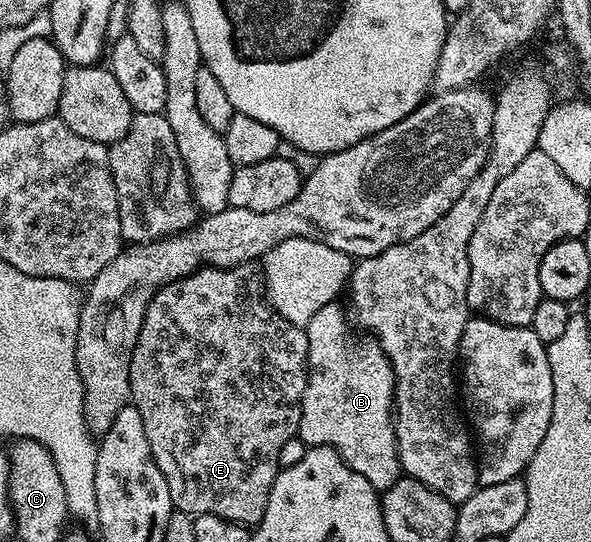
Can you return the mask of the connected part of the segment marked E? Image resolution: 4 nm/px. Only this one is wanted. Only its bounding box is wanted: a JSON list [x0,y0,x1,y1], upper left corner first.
[130,266,308,526]

